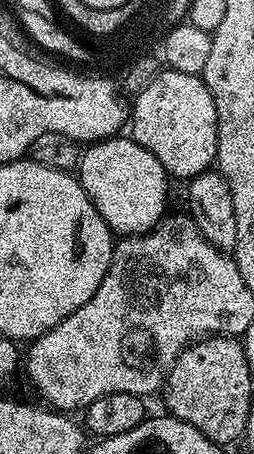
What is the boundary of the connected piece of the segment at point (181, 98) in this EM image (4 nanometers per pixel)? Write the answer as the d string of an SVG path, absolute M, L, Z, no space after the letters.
M171 70L157 74L150 85L132 98L131 136L163 163L170 178L192 179L210 172L217 160L217 112L204 76L191 77Z

